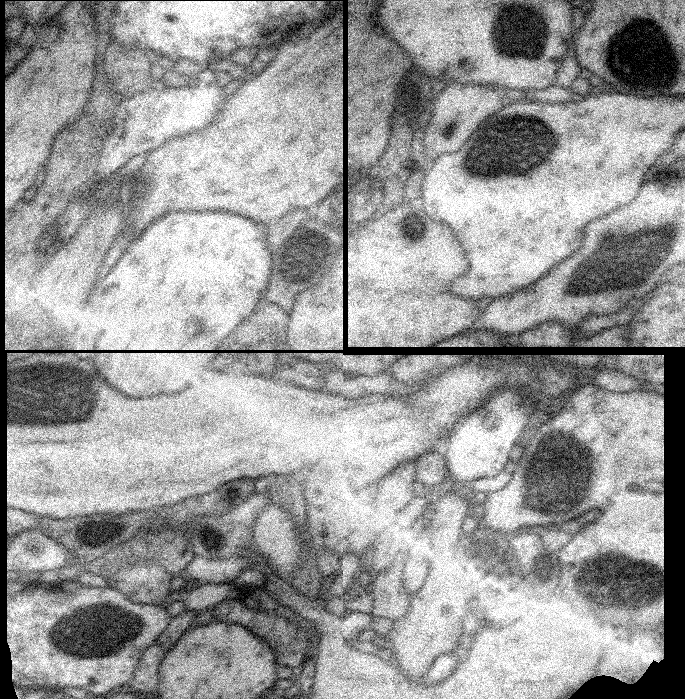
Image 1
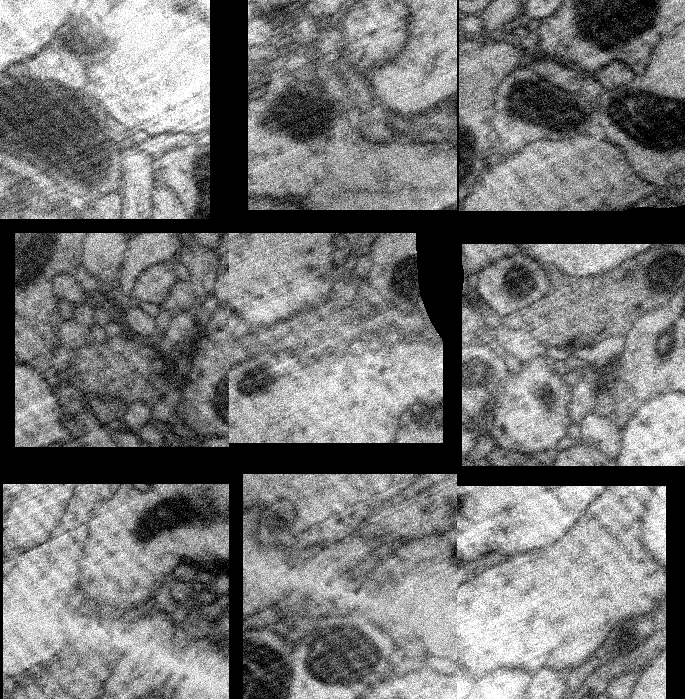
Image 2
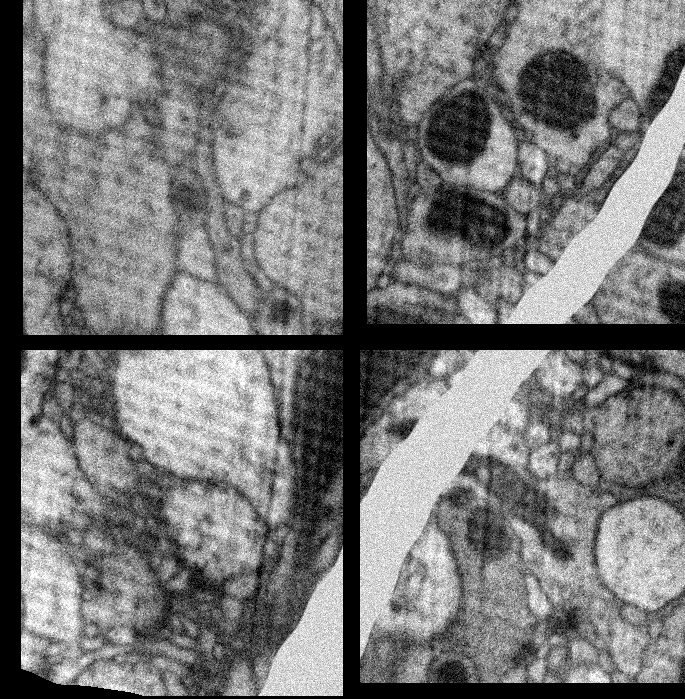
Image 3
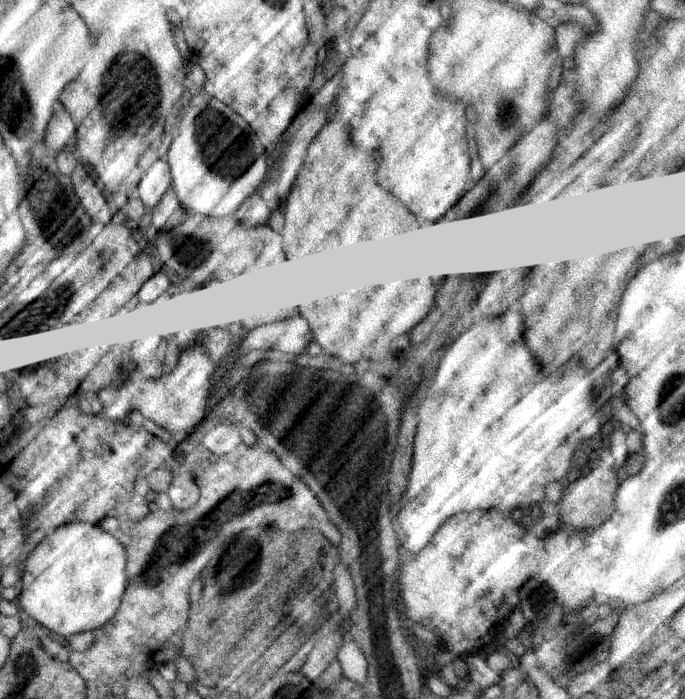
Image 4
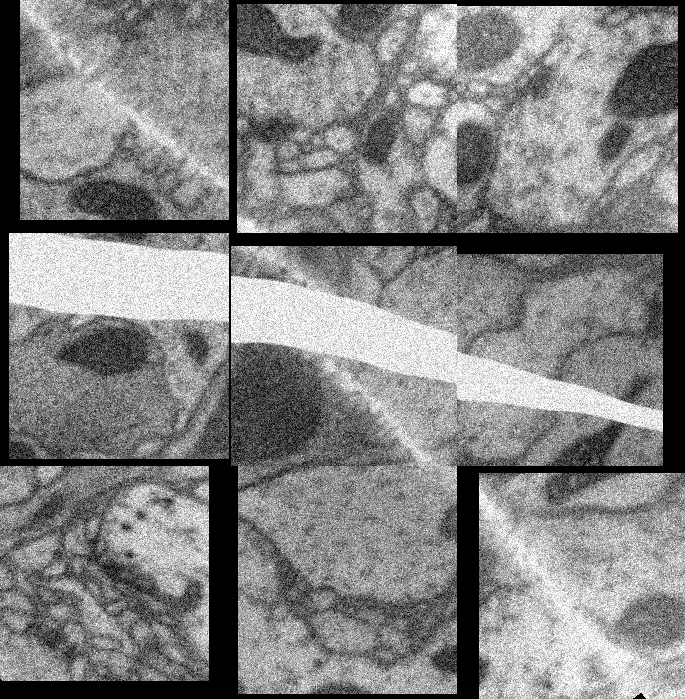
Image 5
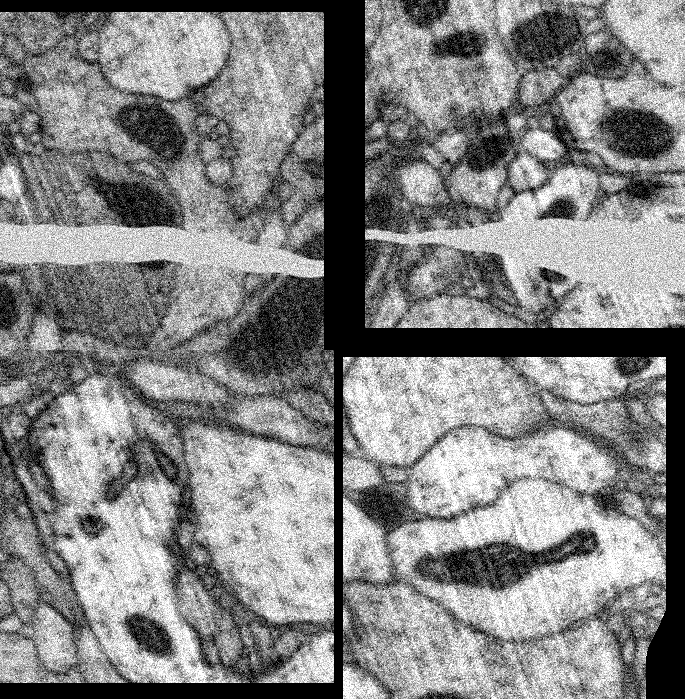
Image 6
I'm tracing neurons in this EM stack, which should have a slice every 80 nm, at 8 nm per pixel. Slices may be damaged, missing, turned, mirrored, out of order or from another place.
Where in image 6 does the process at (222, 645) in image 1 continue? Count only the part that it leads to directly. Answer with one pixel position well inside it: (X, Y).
(153, 41)

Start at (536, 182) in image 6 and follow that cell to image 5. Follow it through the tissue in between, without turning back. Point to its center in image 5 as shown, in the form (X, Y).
(416, 121)

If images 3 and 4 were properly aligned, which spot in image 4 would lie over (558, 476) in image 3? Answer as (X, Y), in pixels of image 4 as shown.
(168, 509)

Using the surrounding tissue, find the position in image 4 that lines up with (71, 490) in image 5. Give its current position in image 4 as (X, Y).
(375, 646)

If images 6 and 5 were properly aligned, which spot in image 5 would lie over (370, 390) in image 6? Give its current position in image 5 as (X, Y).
(396, 391)

